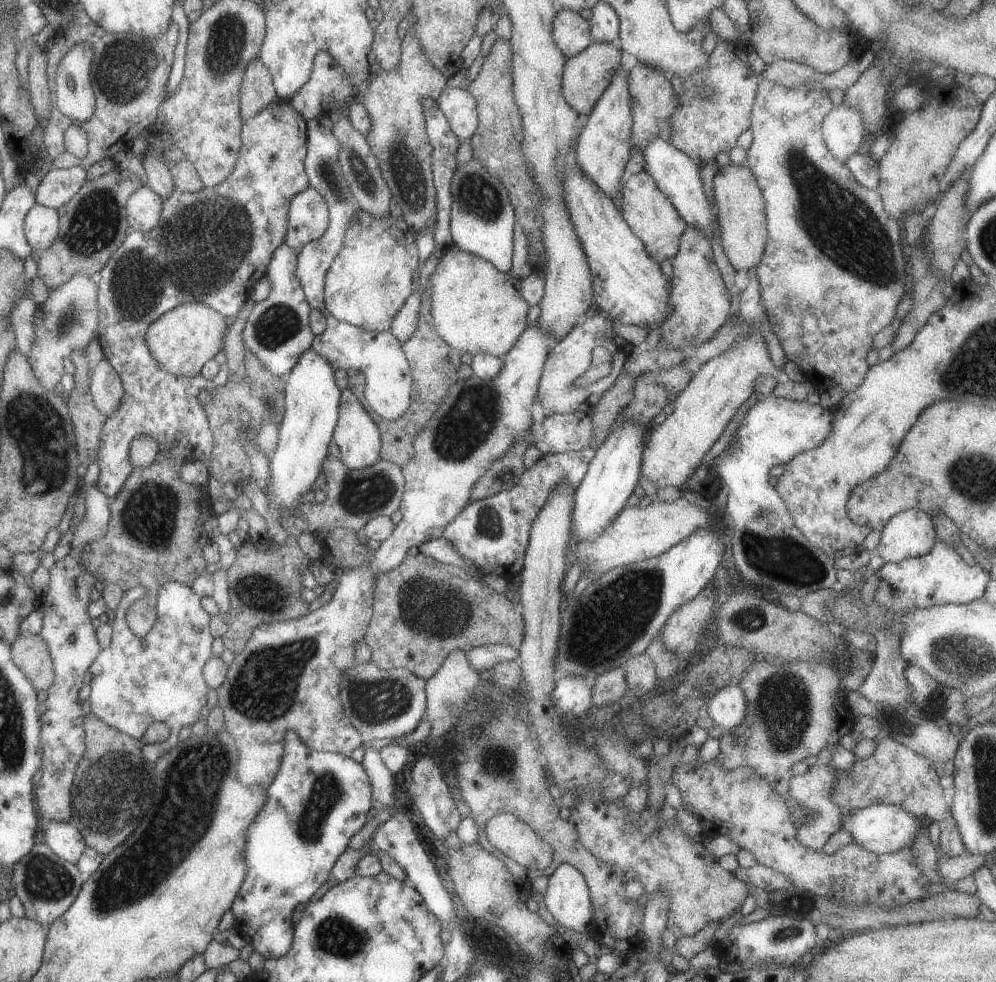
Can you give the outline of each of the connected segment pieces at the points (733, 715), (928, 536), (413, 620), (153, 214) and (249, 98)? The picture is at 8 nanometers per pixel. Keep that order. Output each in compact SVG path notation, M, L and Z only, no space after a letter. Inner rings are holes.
M727 685L708 698L706 714L721 729L737 728L747 712L745 694L738 685Z
M905 509L889 517L880 530L874 553L885 563L897 564L927 554L937 541L930 516L923 511Z
M417 553L415 556L405 555L405 558L397 564L396 568L387 570L387 572L379 572L378 574L378 578L375 578L375 588L373 588L371 620L369 621L369 626L367 626L362 641L367 644L367 648L371 651L370 661L381 670L405 667L411 674L427 680L435 674L435 671L441 666L445 658L447 658L449 652L453 652L453 650L467 651L469 648L494 644L510 646L517 650L523 640L525 625L521 611L517 608L515 600L512 600L508 595L505 596L505 593L497 594L493 588L489 588L483 582L481 577L473 578L473 574L469 570L465 570L465 568L451 566L451 564L441 564L435 558L425 556L423 553Z
M144 181L126 202L129 229L145 232L155 228L161 209L162 198L159 198Z
M259 57L253 58L247 64L247 70L243 74L240 90L240 115L241 122L247 118L255 116L261 112L267 104L277 101L275 89L273 88L272 78L268 68L263 66Z

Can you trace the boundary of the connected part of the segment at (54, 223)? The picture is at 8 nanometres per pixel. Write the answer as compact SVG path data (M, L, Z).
M35 205L24 218L24 235L31 250L47 250L58 233L59 215L56 210Z

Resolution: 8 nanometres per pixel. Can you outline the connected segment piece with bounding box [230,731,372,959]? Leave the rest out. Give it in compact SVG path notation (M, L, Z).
M293 731L285 732L283 738L285 752L279 772L266 788L265 804L246 828L244 859L247 870L230 908L235 931L263 959L281 958L289 952L294 927L293 908L307 902L327 881L334 862L347 849L349 838L367 821L367 812L371 809L371 784L360 762L339 753L311 750Z

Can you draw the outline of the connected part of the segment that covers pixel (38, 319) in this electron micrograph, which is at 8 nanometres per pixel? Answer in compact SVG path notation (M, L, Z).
M73 274L63 284L57 288L48 290L48 296L45 302L36 306L33 314L33 342L29 350L28 362L31 365L35 378L47 392L55 393L55 385L59 383L63 371L63 360L70 358L70 353L74 350L85 350L87 344L93 338L97 338L97 325L99 314L97 314L97 284L94 277L85 276L85 274Z

